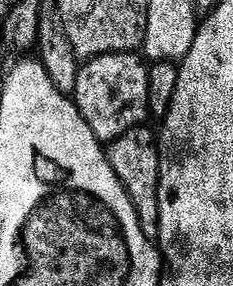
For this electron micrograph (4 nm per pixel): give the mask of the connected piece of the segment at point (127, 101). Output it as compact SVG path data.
M138 52L110 53L84 60L79 67L77 87L73 94L75 106L98 141L110 143L125 131L136 129L148 120L149 75L148 66Z

